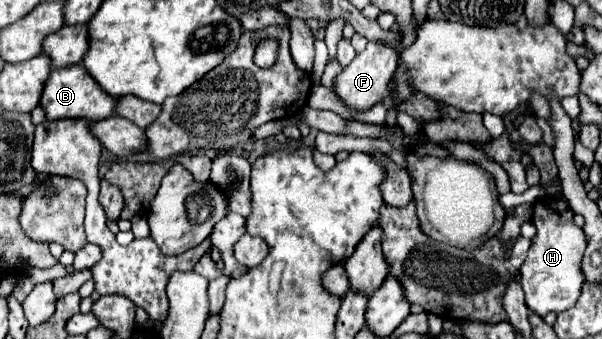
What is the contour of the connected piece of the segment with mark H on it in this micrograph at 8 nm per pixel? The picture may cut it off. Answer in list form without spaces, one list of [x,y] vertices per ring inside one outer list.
[[[562,196],[534,204],[532,222],[538,232],[532,238],[528,258],[520,268],[520,284],[524,288],[528,308],[540,316],[546,316],[548,312],[558,314],[564,312],[564,308],[572,308],[582,292],[584,274],[580,264],[586,248],[586,236],[584,230],[574,224],[574,212]]]

